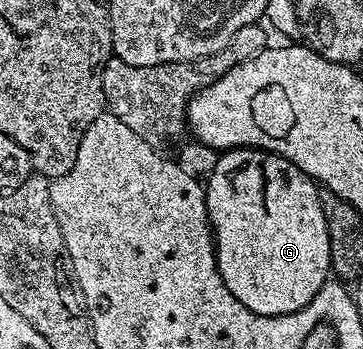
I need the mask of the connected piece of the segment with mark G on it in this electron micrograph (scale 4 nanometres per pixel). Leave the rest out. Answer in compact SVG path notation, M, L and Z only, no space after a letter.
M243 148L240 150L224 150L217 155L214 167L210 170L210 179L205 179L206 187L206 207L210 217L210 228L214 236L214 252L218 256L218 271L228 284L228 292L244 304L252 312L260 316L280 316L281 314L291 314L306 305L315 298L327 285L331 277L330 268L330 245L328 244L328 224L324 224L324 208L320 208L320 196L318 195L319 187L313 178L310 178L296 164L292 164L286 158L281 158L278 154L272 154L268 150L251 150Z

